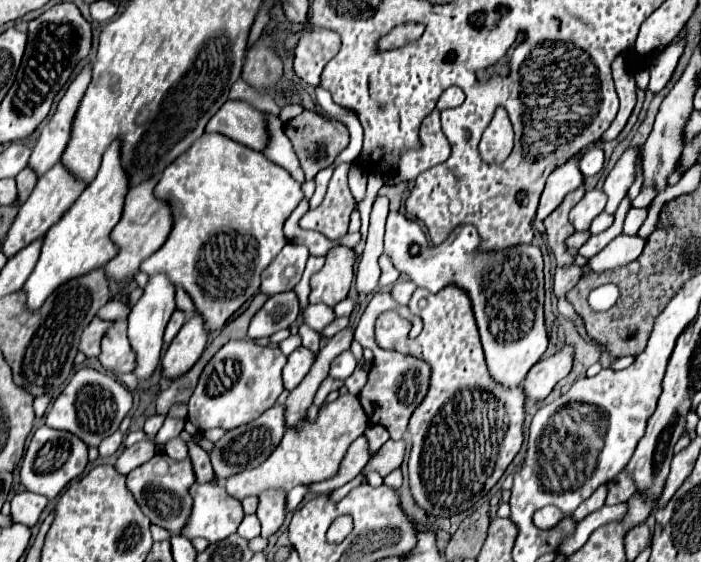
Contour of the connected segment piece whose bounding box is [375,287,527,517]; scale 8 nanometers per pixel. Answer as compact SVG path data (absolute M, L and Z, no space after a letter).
M445 287L443 291L431 295L425 289L417 289L409 301L409 309L425 323L417 339L408 337L411 321L403 319L397 311L385 311L375 323L375 341L381 349L393 349L431 363L433 373L429 393L409 421L409 433L413 439L409 455L409 487L419 507L423 507L431 515L447 517L473 507L477 499L483 497L501 479L509 463L515 459L523 445L521 427L527 397L521 385L507 389L495 383L495 379L489 375L477 325L471 315L471 303L467 295L463 295L463 291L459 291L457 287Z

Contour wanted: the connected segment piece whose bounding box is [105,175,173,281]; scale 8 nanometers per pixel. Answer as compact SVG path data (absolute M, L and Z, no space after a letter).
M159 175L131 187L129 193L127 193L123 217L121 217L121 221L115 225L115 229L111 233L111 239L119 245L119 255L105 265L105 271L107 271L109 279L119 281L119 279L133 277L139 271L139 263L145 257L153 255L153 251L157 251L167 241L167 237L171 233L173 213L171 213L171 207L167 205L167 201L161 201L161 199L155 197L153 189L155 189L157 181L159 181Z

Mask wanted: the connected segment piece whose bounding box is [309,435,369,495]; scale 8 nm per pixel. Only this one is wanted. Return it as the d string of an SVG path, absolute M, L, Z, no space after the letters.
M361 435L361 437L355 439L355 441L351 443L351 447L347 449L347 453L345 453L345 457L343 457L343 461L341 461L341 467L339 467L339 471L337 471L335 477L325 479L325 481L321 481L321 483L309 485L311 495L321 495L321 493L327 495L327 493L343 487L345 483L349 483L353 477L357 477L357 475L363 471L363 467L367 465L367 461L369 461L367 439Z

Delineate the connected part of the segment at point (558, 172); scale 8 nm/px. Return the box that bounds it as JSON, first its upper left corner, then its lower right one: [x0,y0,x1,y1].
[537,155,583,221]

